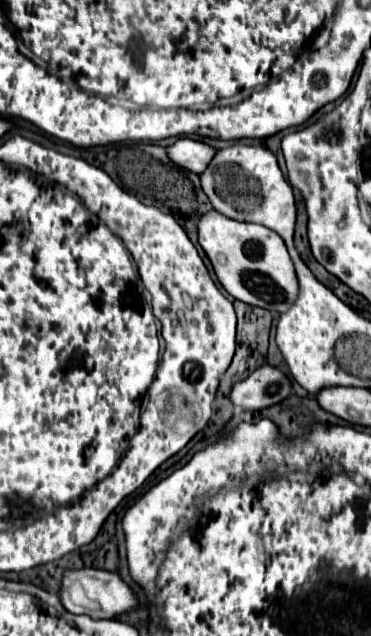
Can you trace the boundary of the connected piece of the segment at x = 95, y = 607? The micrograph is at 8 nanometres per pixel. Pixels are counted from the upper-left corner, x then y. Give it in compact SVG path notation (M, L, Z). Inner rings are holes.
M83 567L83 569L67 569L63 573L63 581L61 581L61 587L59 587L59 599L61 599L63 607L69 613L75 613L75 615L85 613L85 615L89 615L93 619L95 617L97 619L113 619L115 615L125 613L125 611L131 611L137 605L137 599L133 595L133 591L129 589L127 583L123 583L119 579L117 573L103 571L103 569L89 569L89 567ZM73 587L83 589L85 603L75 603L73 601L73 593L71 593Z

